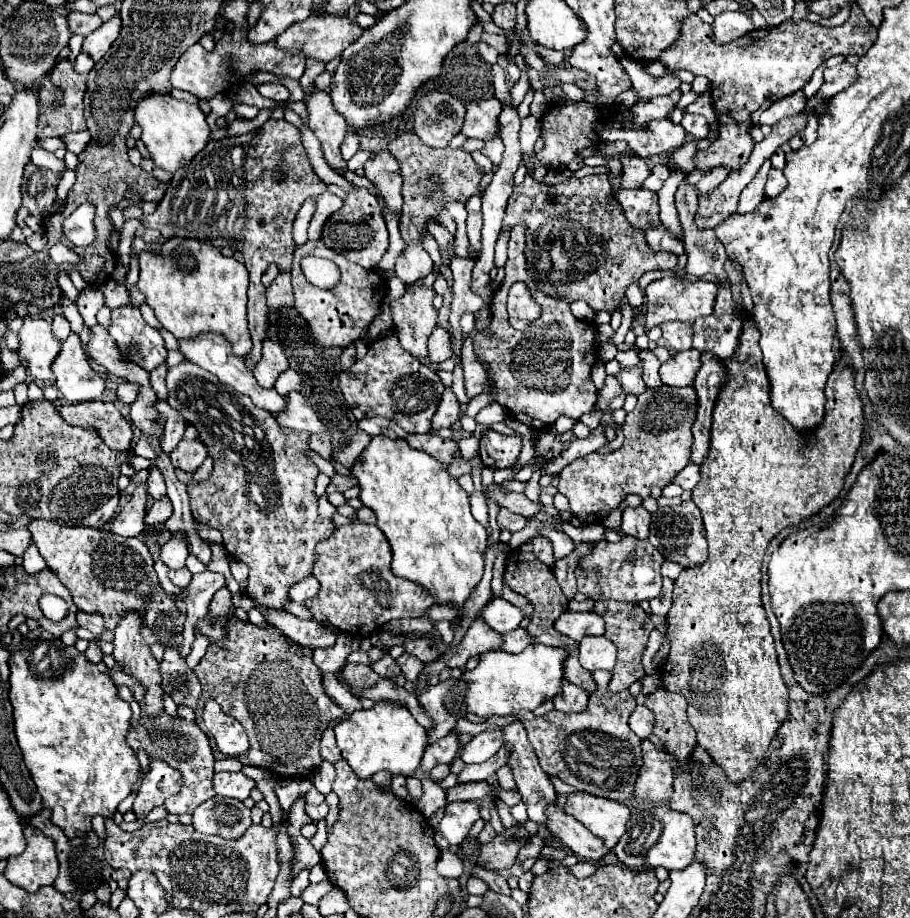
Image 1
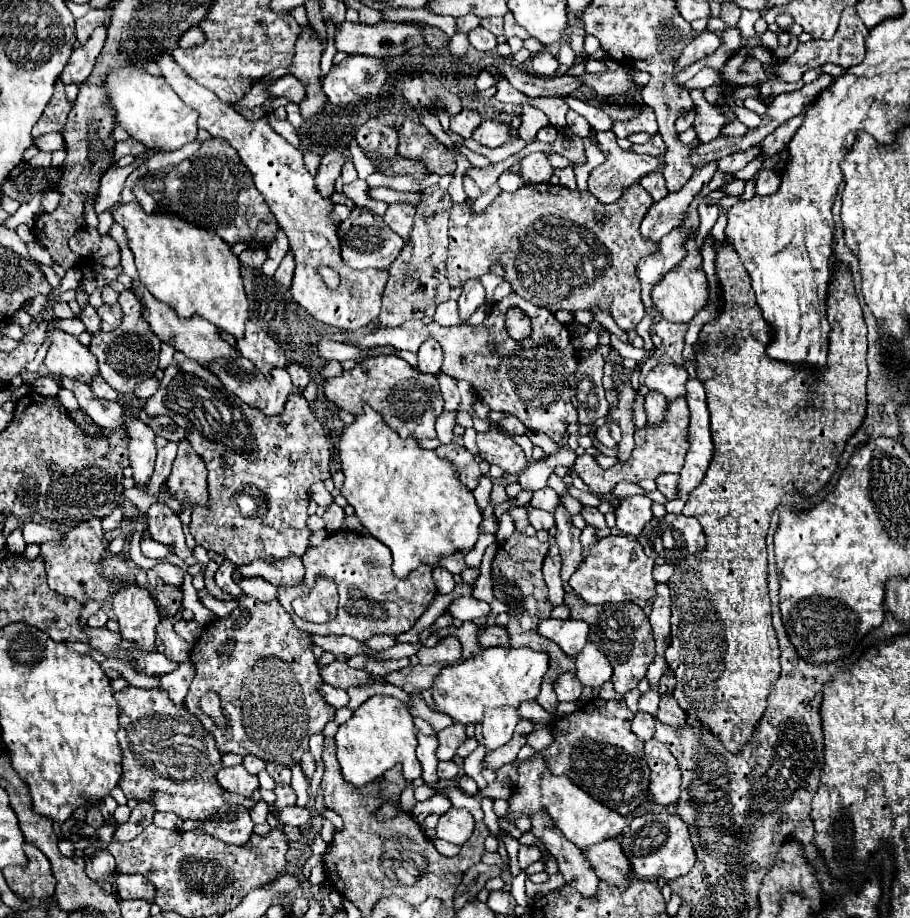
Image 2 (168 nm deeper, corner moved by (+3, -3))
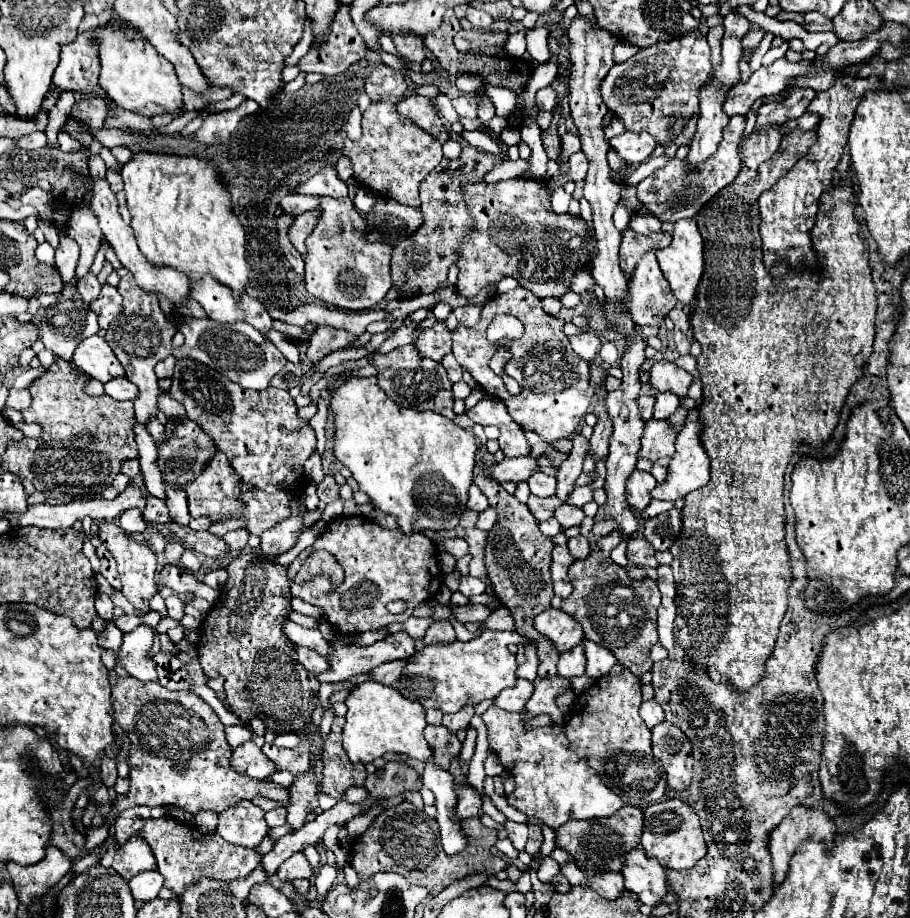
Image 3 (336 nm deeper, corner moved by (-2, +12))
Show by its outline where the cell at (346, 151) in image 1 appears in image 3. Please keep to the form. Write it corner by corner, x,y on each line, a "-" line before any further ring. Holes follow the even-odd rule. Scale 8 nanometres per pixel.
334,163
322,167
318,173
314,173
308,181
298,185
298,193
308,195
330,195
330,197
346,197
348,189
346,183
338,177

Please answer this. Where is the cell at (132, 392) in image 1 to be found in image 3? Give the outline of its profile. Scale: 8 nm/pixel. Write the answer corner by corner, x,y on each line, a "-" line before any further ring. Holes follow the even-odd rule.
170,355
170,357
166,357
164,361
157,363
154,371
156,375
158,375
158,379
166,379
166,377
172,377
172,369
174,369
174,363
176,363
174,355

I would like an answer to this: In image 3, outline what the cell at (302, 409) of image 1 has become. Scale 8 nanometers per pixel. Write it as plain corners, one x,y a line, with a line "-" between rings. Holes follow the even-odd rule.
184,317
178,325
178,331
186,337
184,345
174,349
174,357
190,357
196,361
202,361
228,377
230,381
254,389
254,391
264,391
272,377
276,375
276,367
286,365
286,357
270,343
270,339
260,337
252,325
246,323
234,323
234,325
222,325
212,319
196,319
196,317

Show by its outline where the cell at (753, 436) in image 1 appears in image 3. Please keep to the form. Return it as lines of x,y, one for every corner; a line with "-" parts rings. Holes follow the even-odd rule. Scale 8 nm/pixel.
792,131
782,139
778,153
758,167
758,183
730,183
696,215
698,229
706,239
706,273
702,275
702,289
698,289
698,307
692,313
692,327
694,337
702,345
702,355
698,357
698,373
704,383
700,413
706,425
702,443
710,457
710,483
684,497
682,537
670,547
676,581
674,639
682,645
692,665
704,671
716,671
736,693
748,693
762,681
788,605
786,591
792,581
792,571
784,543
784,471
796,447
822,447
830,441
838,413
852,385
862,379
876,333
876,291
868,267
868,243
854,219
850,203
856,195
852,181
840,181
822,195
818,221
810,233
818,261
822,263
820,271
794,275
786,273
786,265
776,265
774,271
766,271
762,265
758,205
754,205
754,201
762,191
784,177
784,173
808,153
814,141
814,131

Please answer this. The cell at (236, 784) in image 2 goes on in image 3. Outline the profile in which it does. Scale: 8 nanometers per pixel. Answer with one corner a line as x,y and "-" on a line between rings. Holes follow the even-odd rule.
246,741
244,745
234,749
230,765
236,773
242,773
252,779
266,779
276,771
274,763
252,741

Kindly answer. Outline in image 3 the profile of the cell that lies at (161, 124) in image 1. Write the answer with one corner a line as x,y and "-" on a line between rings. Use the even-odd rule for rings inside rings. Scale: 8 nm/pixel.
104,25
98,29
100,45
100,87
122,109
154,117
182,111
182,85
176,77
174,65
166,61
152,45
128,25

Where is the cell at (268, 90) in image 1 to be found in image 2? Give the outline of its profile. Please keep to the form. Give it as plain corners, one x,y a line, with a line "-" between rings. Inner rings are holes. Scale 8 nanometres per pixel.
285,74
277,82
271,84
269,92
271,92
271,96
277,96
277,98
285,96
291,102
299,104
305,98
305,84
301,84
301,80
297,80
293,74

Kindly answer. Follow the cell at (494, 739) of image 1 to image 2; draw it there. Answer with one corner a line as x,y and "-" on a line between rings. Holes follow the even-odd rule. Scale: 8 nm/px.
491,708
485,712
481,726
483,726
483,740
487,750
495,750
507,740
511,740
513,730
521,718
517,716
517,708

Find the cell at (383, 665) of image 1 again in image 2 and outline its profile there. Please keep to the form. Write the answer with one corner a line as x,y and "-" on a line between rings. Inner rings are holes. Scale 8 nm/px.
417,664
417,666
407,666
403,670
397,670
397,672
391,672
389,676
385,676
385,680
389,684
395,684
399,688
403,688
405,692
415,692
415,690
427,690
431,688
435,676
439,674
439,670
443,668
443,664
431,664
431,666
423,666
423,664

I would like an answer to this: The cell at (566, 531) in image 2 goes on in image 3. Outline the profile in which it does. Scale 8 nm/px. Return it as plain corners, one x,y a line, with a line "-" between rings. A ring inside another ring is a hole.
580,431
574,433
572,443
574,443
574,447
572,447
568,459
560,465
560,471
558,471
558,475
556,475
556,479
558,479
556,497
558,497
560,501
564,501
564,503
568,501
568,497
570,497
572,489
574,489
574,483
576,483
578,475
582,473
582,461
584,461
584,455
586,455
588,447
590,447
588,439
582,437

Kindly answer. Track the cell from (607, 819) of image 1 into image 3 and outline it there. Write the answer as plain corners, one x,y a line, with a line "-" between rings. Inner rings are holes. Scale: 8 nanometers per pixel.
490,707
482,715
488,727
488,741
502,765
514,773
516,789
506,797
508,805
528,817
536,817
558,829
572,819
600,819
614,815
624,803
576,753
570,753
562,727
538,727
524,731
522,713
502,713

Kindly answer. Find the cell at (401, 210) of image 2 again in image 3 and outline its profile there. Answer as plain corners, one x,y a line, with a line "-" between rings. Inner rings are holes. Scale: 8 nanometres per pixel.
372,103
362,115
362,139
358,143
344,141
344,155
352,159
354,179
360,187
394,199
408,207
418,207
418,185
442,161
442,145
434,135
422,133
416,125
402,121
394,103

